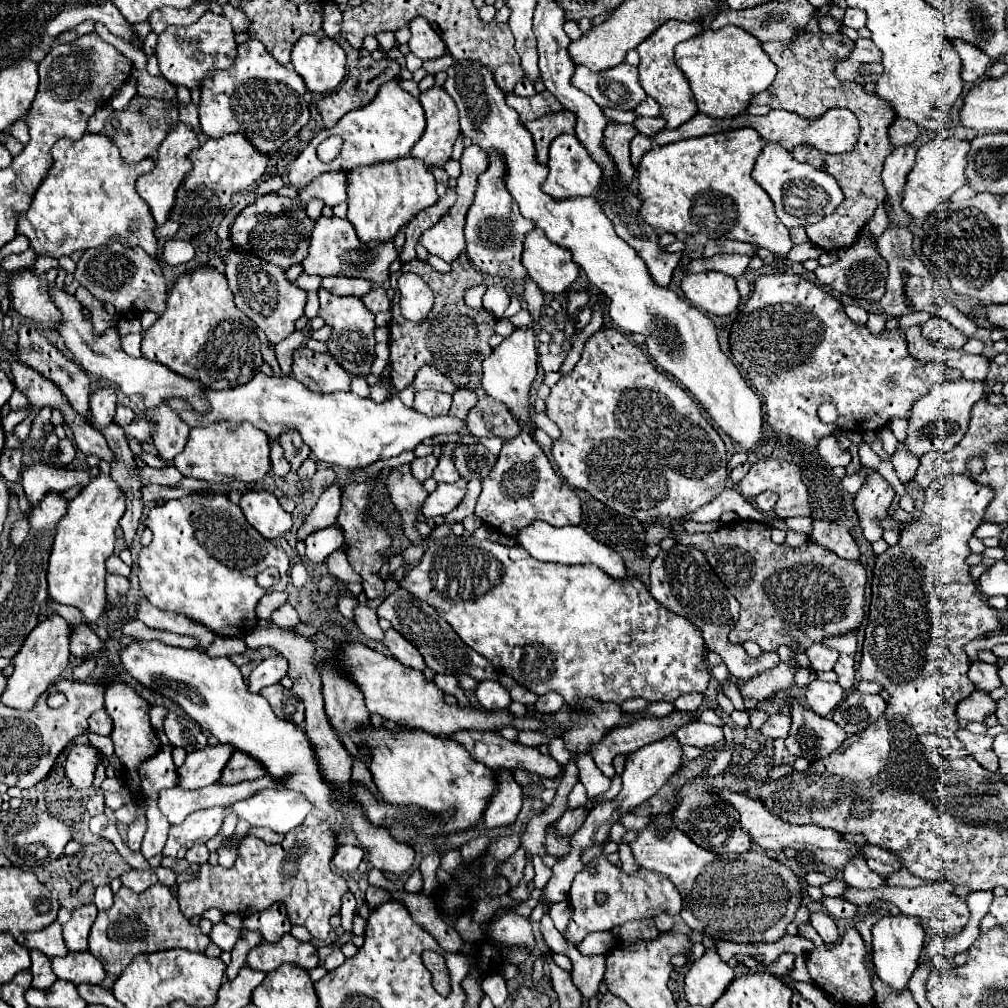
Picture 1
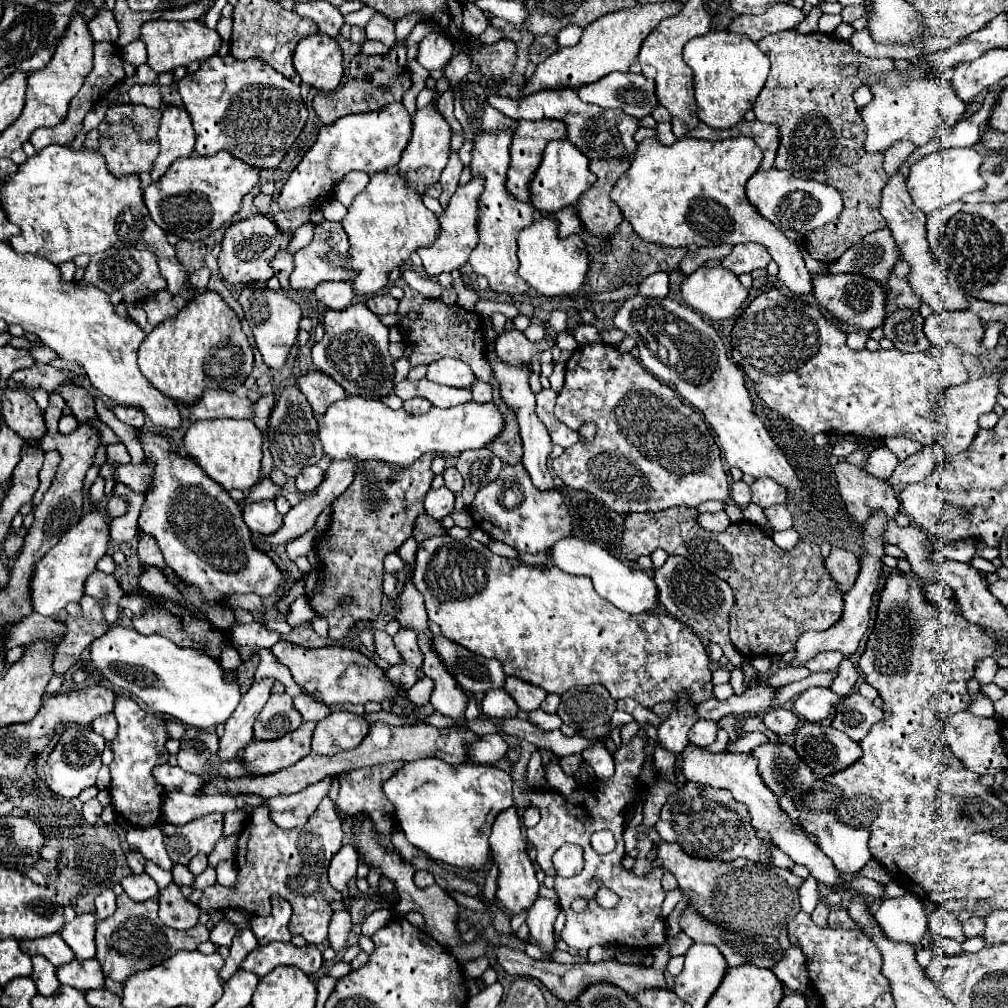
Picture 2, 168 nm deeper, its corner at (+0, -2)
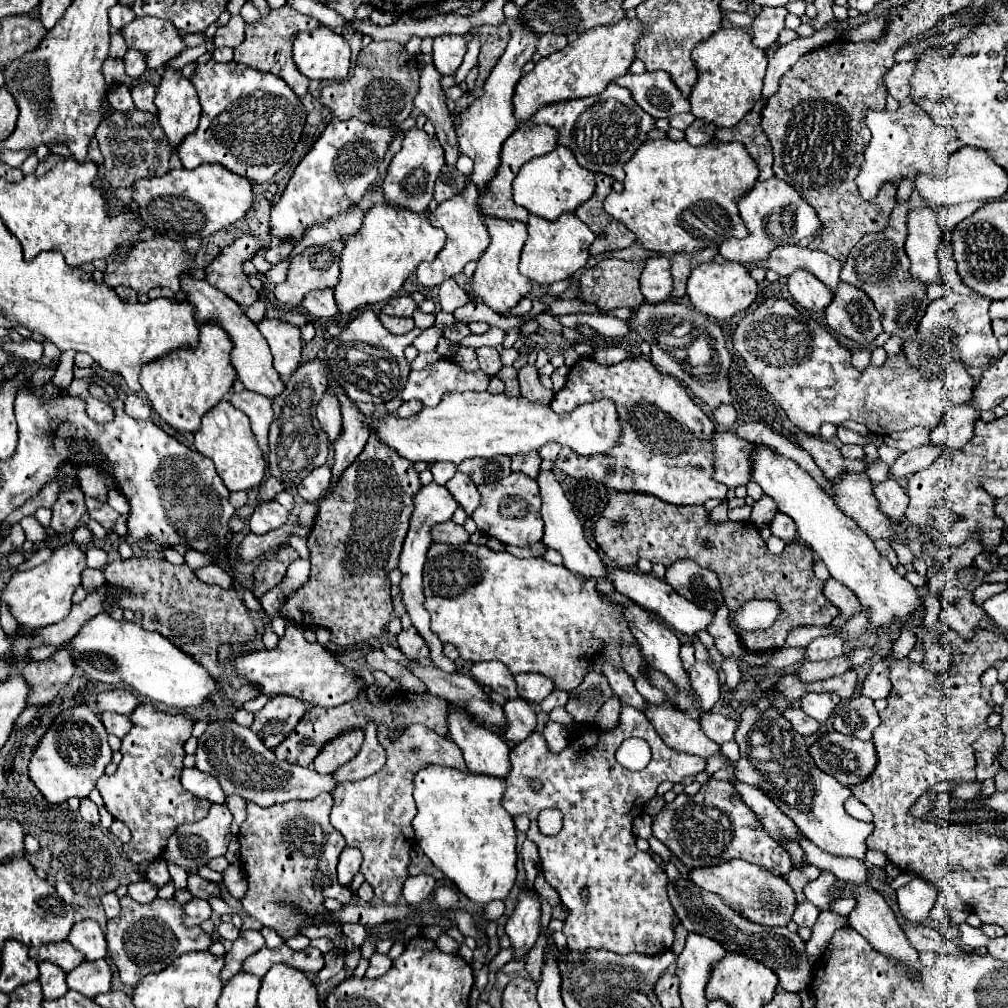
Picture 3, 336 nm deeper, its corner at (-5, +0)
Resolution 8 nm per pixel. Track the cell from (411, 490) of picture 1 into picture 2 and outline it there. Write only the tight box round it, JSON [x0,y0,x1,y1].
[413,515,445,543]

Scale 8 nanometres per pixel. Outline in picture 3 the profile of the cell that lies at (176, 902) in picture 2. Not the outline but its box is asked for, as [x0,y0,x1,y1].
[184,899,212,925]

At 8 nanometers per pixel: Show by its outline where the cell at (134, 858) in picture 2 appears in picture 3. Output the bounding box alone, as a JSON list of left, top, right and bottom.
[146,859,172,887]

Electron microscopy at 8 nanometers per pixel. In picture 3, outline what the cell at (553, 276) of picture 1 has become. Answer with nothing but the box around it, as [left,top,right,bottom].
[520,213,594,285]

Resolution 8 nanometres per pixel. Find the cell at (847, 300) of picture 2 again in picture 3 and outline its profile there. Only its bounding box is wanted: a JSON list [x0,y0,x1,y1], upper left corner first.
[826,283,882,347]

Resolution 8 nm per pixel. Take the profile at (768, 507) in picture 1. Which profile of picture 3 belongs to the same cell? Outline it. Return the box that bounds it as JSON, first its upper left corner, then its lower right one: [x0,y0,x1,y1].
[770,513,796,545]

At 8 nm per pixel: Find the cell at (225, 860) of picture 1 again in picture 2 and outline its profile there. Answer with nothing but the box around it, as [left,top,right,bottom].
[217,859,237,887]

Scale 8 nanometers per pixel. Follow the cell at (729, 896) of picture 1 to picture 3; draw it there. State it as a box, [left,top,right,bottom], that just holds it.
[690,859,794,925]

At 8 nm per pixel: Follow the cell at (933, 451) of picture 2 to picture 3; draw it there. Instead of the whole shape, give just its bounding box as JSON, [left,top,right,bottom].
[930,403,980,449]

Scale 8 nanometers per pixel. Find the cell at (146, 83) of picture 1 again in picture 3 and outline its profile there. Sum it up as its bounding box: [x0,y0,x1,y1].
[132,83,156,113]

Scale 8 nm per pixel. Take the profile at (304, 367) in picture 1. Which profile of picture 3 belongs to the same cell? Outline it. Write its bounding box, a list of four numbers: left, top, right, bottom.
[316,391,342,441]

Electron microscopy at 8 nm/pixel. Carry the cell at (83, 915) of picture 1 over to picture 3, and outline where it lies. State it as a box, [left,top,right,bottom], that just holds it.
[68,919,106,961]

